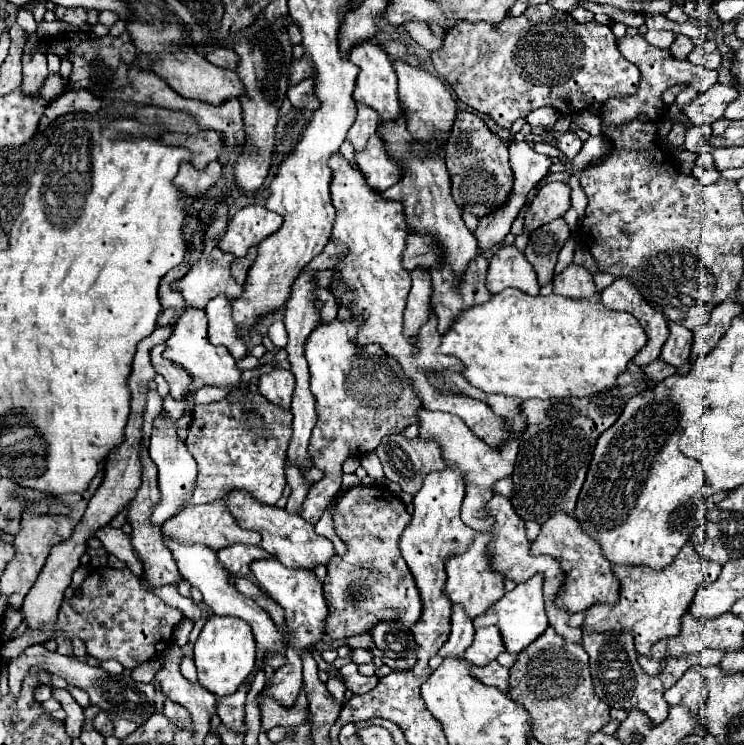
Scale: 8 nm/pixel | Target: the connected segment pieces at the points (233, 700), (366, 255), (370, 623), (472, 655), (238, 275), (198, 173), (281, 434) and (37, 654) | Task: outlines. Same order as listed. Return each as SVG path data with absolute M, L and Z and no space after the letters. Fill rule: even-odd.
M255 665L253 673L245 679L245 683L229 697L217 697L217 715L221 717L221 721L227 727L241 727L243 719L245 719L245 697L247 697L247 685L251 683L251 679L255 677L255 673L259 671L259 665Z
M341 153L329 159L329 169L333 171L331 201L337 211L331 239L345 243L349 249L349 253L339 261L335 269L331 293L335 295L339 305L345 307L353 305L353 315L363 317L363 327L359 329L357 343L359 345L379 343L383 351L393 355L401 363L405 375L413 379L415 393L421 397L425 409L453 413L461 417L467 423L467 427L485 443L495 447L503 445L503 441L511 435L507 423L503 419L495 419L495 413L485 403L463 395L453 395L453 397L443 395L435 391L435 387L427 381L425 371L441 371L441 369L455 369L459 373L463 371L459 359L441 355L437 351L441 343L441 335L437 331L437 317L431 313L431 319L419 329L415 343L409 343L401 333L405 301L411 289L411 273L405 271L401 265L401 253L405 249L405 239L407 239L407 229L405 229L407 223L403 217L401 203L383 199L377 191L373 191L367 185L361 169L351 165Z
M353 485L335 495L331 515L335 533L347 545L347 551L333 555L327 563L327 577L323 581L329 609L325 633L331 639L347 639L369 633L379 621L399 621L405 627L415 625L421 615L421 597L397 547L399 535L411 521L405 503L387 487Z
M481 627L481 629L475 629L475 639L467 647L463 659L467 663L483 667L483 665L491 663L493 659L497 659L497 655L503 651L505 651L505 647L503 647L499 629L497 627Z
M253 247L251 253L247 253L247 257L241 257L241 259L235 259L235 261L233 261L233 265L231 265L231 273L233 273L233 277L235 277L241 285L245 283L245 279L247 279L247 271L249 271L249 267L253 265L255 257L257 257L257 247Z
M183 161L175 177L175 185L191 197L201 197L203 193L207 193L211 185L219 181L219 177L221 177L221 165L217 161L211 161L205 169L195 169L191 163Z
M237 389L229 393L227 399L217 403L197 405L185 445L193 455L193 459L197 461L199 473L197 473L197 485L185 506L213 503L215 499L221 499L225 493L233 489L243 489L251 493L257 501L265 505L275 505L283 495L287 483L285 457L291 439L291 423L293 423L291 411L275 407L261 393L251 393L251 403L249 403L247 389L245 391ZM247 409L263 415L265 421L263 435L253 433L251 427L247 425L247 419L243 417Z
M31 645L31 647L27 647L27 651L23 651L23 655L19 655L19 659L11 659L9 661L9 667L7 667L7 671L9 671L9 693L15 699L19 697L21 683L23 683L27 671L29 671L29 667L39 667L39 669L45 669L45 671L57 675L57 677L63 677L69 685L75 685L75 687L83 689L89 695L91 703L97 705L99 709L103 709L103 711L111 709L119 717L131 719L131 721L135 721L139 725L145 723L155 713L155 709L153 709L155 687L151 683L147 683L147 685L145 683L137 683L127 673L111 675L111 673L107 673L101 667L91 667L87 663L81 663L77 657L63 657L57 651L51 653L43 645Z

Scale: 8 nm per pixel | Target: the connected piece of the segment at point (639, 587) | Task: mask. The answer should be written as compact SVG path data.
M687 541L685 547L681 547L679 555L665 571L651 571L649 567L613 565L613 575L619 579L619 603L595 605L587 609L581 629L591 633L631 633L637 653L649 657L651 647L659 639L679 635L681 617L687 613L695 591L703 583L709 567L717 567L717 571L721 569L719 563L703 561L701 555L695 551L693 541Z

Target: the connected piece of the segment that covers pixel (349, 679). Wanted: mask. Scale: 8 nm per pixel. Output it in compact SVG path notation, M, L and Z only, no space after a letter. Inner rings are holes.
M347 663L339 669L339 673L345 677L345 687L351 689L355 695L363 695L363 693L369 693L375 685L377 685L377 677L365 677L357 671L357 665L355 663Z

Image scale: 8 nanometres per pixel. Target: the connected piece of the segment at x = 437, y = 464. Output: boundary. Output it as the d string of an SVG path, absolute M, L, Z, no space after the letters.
M393 433L393 435L387 435L387 439L383 439L383 443L377 447L377 457L381 459L383 463L383 469L385 469L385 477L389 481L395 481L401 485L401 489L407 493L407 495L415 495L421 485L423 485L423 477L433 473L433 471L443 471L443 459L441 459L441 451L435 443L431 441L425 441L425 439L405 439L403 435L399 433Z

